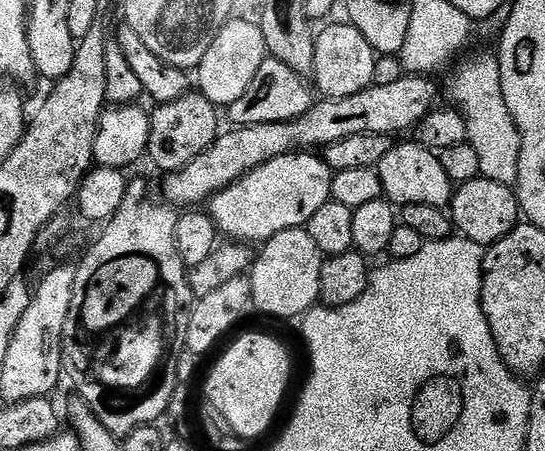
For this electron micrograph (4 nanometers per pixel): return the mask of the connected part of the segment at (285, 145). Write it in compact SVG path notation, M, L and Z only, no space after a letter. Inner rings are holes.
M404 76L396 80L396 84L384 84L383 86L369 86L364 92L356 92L356 96L347 98L331 98L329 100L315 101L304 116L293 118L287 122L273 122L272 124L256 124L255 126L240 126L230 128L230 131L219 133L218 138L209 148L203 152L192 164L185 166L183 170L173 171L166 182L165 197L178 208L198 208L209 203L215 194L224 188L228 188L240 180L248 172L268 164L268 160L276 160L281 154L297 154L309 151L311 148L325 148L344 140L348 136L357 134L389 134L398 136L401 130L413 127L422 121L432 109L430 101L434 98L434 86L431 79L426 76Z

